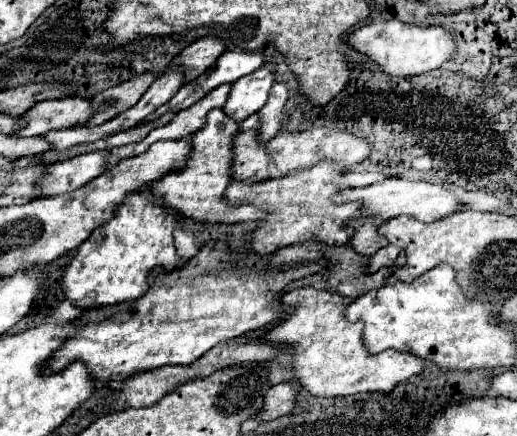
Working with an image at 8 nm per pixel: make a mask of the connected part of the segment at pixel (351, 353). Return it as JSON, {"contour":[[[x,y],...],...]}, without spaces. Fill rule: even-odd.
{"contour":[[[295,288],[281,296],[281,302],[287,306],[295,306],[291,310],[291,316],[287,316],[277,328],[265,334],[267,340],[273,342],[287,342],[295,346],[295,358],[293,358],[293,372],[299,378],[299,382],[313,394],[313,396],[349,396],[357,392],[391,392],[399,382],[421,374],[427,366],[427,360],[399,352],[399,350],[383,350],[379,354],[371,354],[363,342],[363,322],[349,322],[345,318],[345,296],[331,292],[331,290],[317,290],[317,288]]]}

